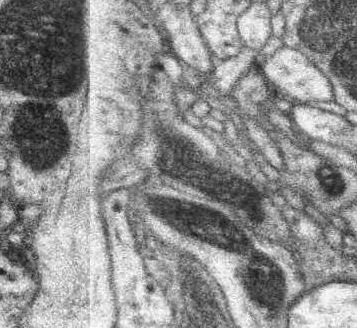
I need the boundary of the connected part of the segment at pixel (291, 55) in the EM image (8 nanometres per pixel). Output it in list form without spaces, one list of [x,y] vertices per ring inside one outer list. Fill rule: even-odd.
[[[284,45],[273,56],[265,59],[263,64],[264,75],[276,87],[275,90],[292,95],[304,103],[306,101],[337,101],[333,81],[301,49]]]

